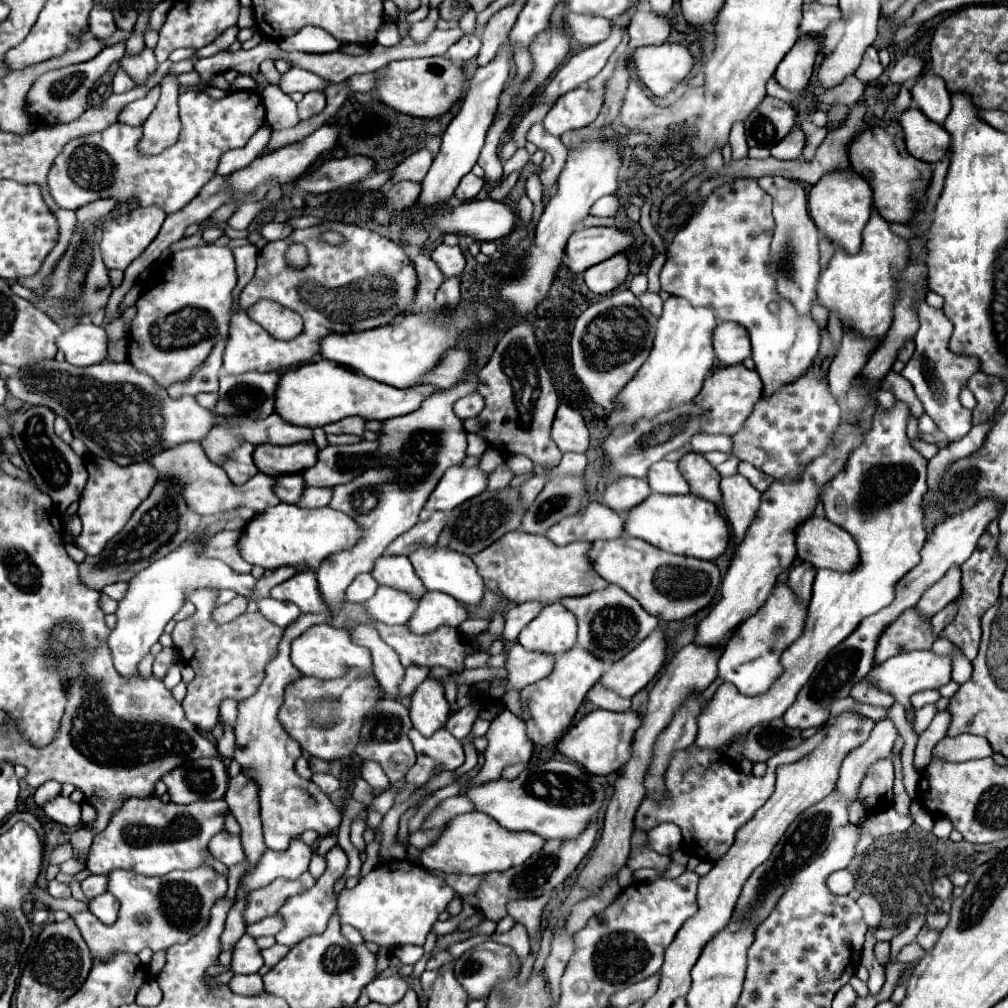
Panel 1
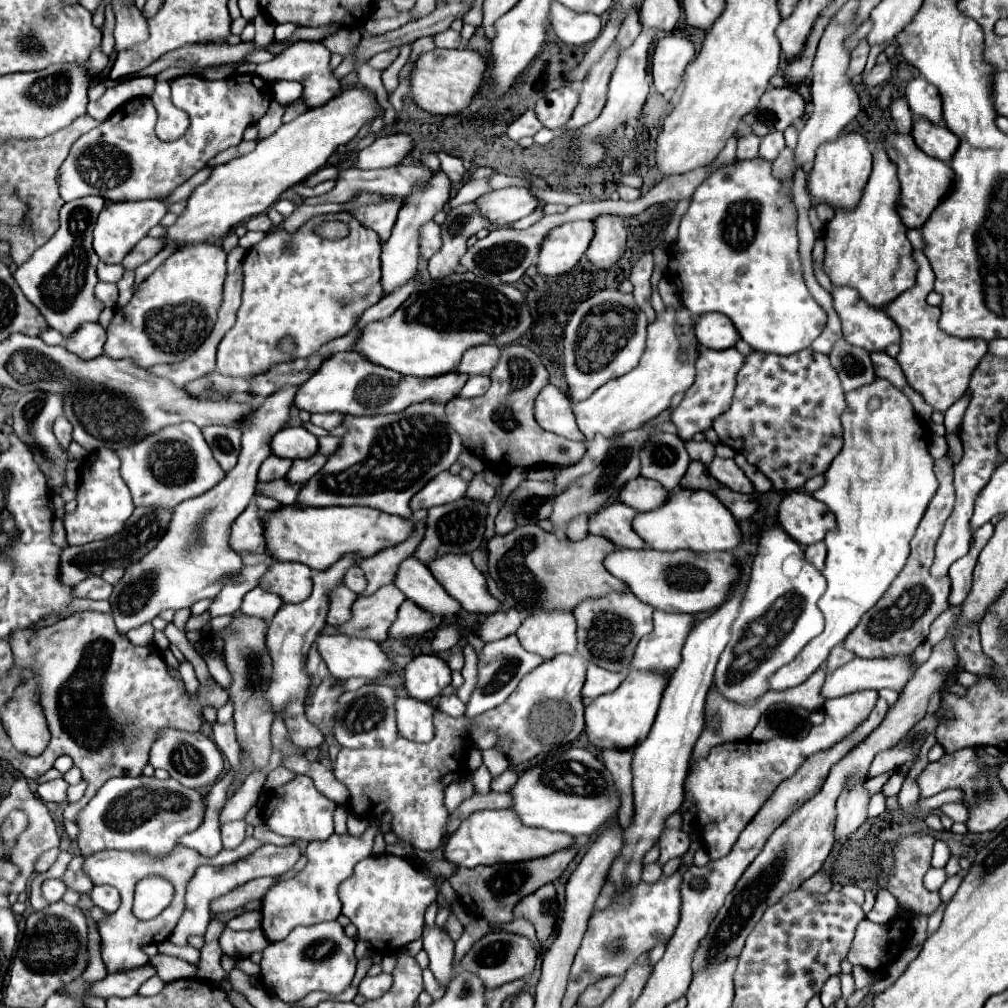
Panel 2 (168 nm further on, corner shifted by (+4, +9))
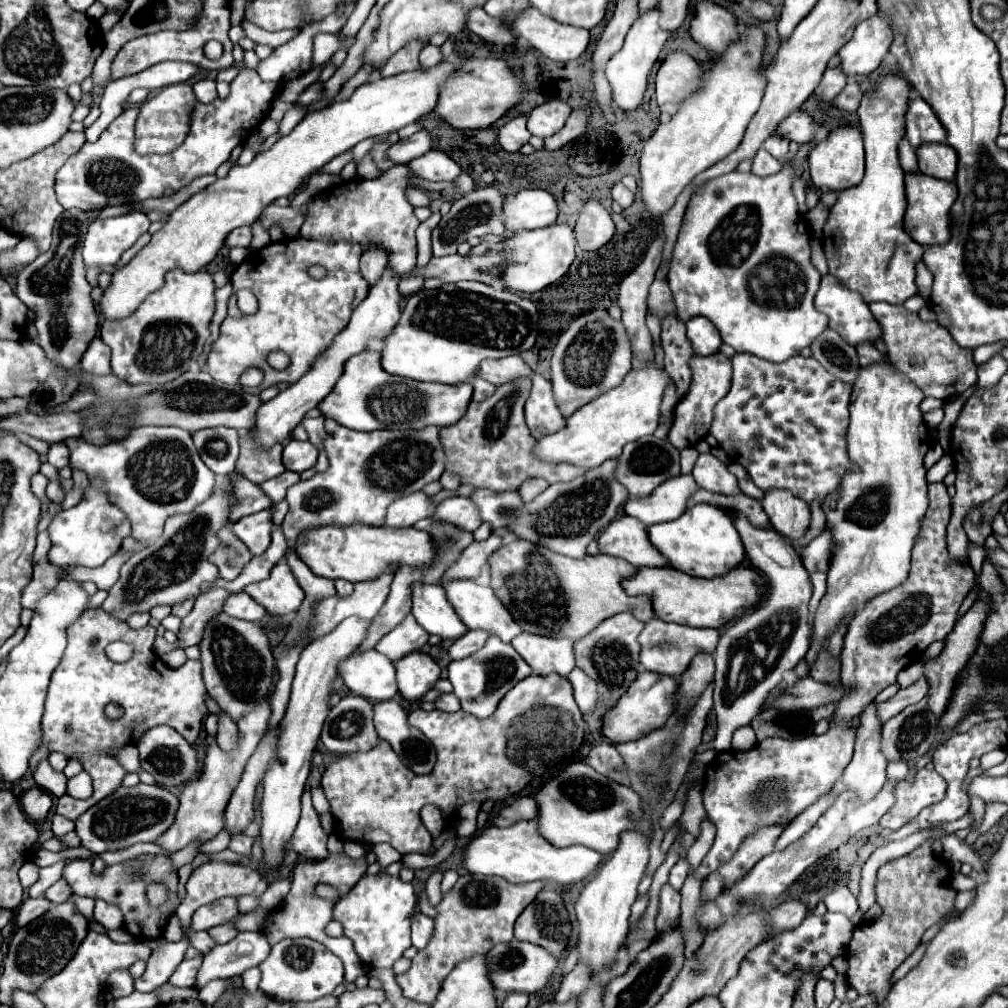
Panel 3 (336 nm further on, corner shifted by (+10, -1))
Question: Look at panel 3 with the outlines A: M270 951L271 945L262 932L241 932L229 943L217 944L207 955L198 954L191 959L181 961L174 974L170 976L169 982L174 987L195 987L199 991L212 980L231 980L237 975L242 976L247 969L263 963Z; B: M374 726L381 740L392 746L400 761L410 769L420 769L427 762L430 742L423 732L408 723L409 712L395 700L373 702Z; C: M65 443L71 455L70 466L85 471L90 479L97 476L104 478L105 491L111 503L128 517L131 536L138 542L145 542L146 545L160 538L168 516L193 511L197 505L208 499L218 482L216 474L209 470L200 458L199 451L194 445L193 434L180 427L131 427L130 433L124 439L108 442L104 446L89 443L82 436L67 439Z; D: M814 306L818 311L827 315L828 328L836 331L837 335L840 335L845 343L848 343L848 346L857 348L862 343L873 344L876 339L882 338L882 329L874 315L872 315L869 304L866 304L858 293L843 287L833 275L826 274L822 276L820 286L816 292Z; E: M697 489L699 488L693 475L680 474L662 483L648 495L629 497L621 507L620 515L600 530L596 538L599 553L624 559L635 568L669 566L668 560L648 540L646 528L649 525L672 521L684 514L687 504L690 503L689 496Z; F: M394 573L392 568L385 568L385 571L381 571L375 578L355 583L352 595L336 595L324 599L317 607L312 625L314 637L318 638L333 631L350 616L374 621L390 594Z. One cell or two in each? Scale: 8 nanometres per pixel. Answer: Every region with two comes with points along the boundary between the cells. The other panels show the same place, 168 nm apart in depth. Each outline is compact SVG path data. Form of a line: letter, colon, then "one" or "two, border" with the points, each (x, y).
A: two, border (203, 955), (195, 978), (195, 986)
B: one
C: one
D: one
E: two, border (621, 513), (637, 518), (647, 527)
F: one

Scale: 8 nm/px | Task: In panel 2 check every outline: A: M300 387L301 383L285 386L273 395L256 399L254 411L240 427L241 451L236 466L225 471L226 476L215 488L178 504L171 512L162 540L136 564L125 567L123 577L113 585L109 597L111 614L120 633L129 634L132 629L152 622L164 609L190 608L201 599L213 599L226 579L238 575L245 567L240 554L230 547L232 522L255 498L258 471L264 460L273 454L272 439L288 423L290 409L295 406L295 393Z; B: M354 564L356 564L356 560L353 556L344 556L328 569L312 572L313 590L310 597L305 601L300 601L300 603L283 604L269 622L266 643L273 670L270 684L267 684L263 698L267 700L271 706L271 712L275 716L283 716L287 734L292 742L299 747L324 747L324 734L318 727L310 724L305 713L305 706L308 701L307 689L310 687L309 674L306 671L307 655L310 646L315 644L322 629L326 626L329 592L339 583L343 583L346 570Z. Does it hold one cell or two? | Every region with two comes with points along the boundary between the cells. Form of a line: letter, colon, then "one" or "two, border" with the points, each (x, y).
A: one
B: one

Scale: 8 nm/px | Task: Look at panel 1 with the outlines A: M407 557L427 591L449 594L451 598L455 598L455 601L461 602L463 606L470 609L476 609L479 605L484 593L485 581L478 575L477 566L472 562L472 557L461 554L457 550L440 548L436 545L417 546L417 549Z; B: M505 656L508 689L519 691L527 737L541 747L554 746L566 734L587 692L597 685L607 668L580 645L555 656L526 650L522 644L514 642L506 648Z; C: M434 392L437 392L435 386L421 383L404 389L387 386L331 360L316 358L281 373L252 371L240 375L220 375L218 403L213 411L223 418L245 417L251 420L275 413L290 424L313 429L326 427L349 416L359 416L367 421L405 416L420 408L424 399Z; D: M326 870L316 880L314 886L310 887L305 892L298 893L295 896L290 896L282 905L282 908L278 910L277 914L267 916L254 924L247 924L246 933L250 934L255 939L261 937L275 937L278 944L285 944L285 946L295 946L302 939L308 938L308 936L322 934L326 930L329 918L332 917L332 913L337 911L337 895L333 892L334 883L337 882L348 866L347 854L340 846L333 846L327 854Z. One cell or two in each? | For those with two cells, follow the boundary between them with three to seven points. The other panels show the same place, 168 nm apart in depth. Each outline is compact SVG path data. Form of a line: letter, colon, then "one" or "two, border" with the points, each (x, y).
A: one
B: two, border (556, 656), (549, 674), (542, 679), (525, 685), (519, 691)
C: two, border (281, 373), (274, 388), (273, 410), (275, 412)
D: two, border (277, 913), (282, 916), (284, 924), (275, 937)

